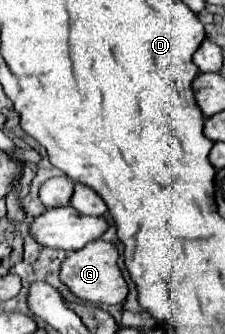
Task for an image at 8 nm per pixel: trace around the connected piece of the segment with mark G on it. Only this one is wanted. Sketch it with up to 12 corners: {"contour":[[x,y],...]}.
{"contour":[[114,244],[70,252],[62,282],[90,304],[120,304],[128,284]]}

